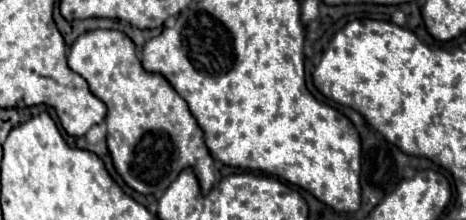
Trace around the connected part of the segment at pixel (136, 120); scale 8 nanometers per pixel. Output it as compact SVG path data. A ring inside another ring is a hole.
M94 30L94 32L86 32L82 34L68 52L68 66L80 74L88 86L90 92L100 98L106 108L106 126L108 126L108 150L114 162L114 168L118 172L118 176L138 194L152 194L156 198L160 198L160 194L176 180L176 176L190 166L200 182L202 194L206 196L214 184L214 160L208 154L206 146L204 146L204 138L202 138L202 130L198 128L196 118L190 114L188 104L176 94L176 90L160 76L160 74L150 74L142 68L138 56L136 56L136 46L132 44L132 40L116 30ZM142 138L168 138L162 140L164 148L156 150L156 144L150 146L142 146Z

